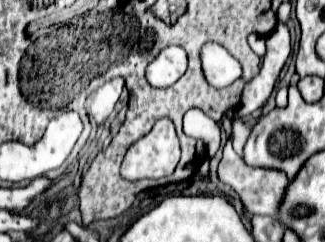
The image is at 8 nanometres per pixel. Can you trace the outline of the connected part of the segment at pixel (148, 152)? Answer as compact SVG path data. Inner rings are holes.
M160 119L148 135L130 145L124 163L122 177L134 179L160 179L174 173L180 161L180 145L170 119Z

